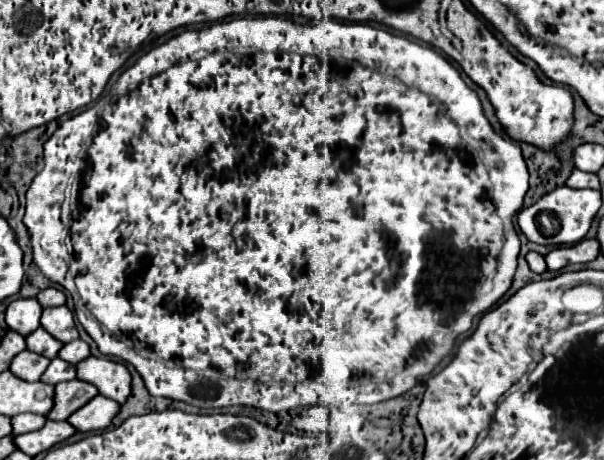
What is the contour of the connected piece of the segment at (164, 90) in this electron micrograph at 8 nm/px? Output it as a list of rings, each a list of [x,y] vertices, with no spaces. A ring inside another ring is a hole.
[[[238,18],[238,20],[232,20],[232,22],[218,22],[218,24],[212,24],[212,26],[208,26],[208,28],[202,28],[202,30],[186,30],[186,32],[182,32],[182,34],[178,34],[178,36],[174,36],[174,38],[170,38],[170,40],[168,40],[168,42],[166,42],[166,44],[162,44],[162,46],[158,46],[158,48],[154,48],[154,50],[150,50],[150,52],[148,52],[148,54],[144,54],[144,56],[142,56],[142,58],[140,58],[140,60],[138,60],[138,62],[136,62],[136,64],[134,64],[134,66],[130,66],[130,68],[128,68],[128,70],[124,70],[124,72],[122,72],[122,74],[120,74],[120,78],[118,78],[118,82],[116,82],[116,84],[114,84],[114,86],[112,86],[112,88],[110,88],[110,94],[108,94],[108,96],[102,96],[102,98],[100,98],[100,100],[98,100],[98,102],[96,102],[96,104],[94,104],[94,106],[92,106],[92,108],[88,108],[88,110],[82,110],[82,112],[80,112],[80,114],[76,114],[76,116],[72,116],[72,118],[68,118],[68,120],[66,120],[66,122],[62,122],[62,126],[60,126],[60,128],[58,128],[58,130],[56,130],[56,132],[54,132],[54,134],[52,134],[52,136],[50,136],[50,140],[48,140],[48,142],[46,142],[46,144],[44,144],[44,168],[42,168],[42,170],[40,170],[40,172],[38,172],[38,174],[36,174],[36,178],[34,178],[34,180],[32,180],[32,184],[30,184],[30,188],[28,188],[28,192],[26,192],[26,214],[24,214],[24,224],[26,224],[26,228],[28,228],[28,232],[30,232],[30,236],[32,236],[32,248],[34,248],[34,262],[36,262],[36,266],[38,266],[38,268],[40,268],[40,270],[42,270],[42,274],[44,274],[44,276],[46,276],[46,278],[50,278],[50,280],[52,280],[52,282],[58,282],[58,284],[62,284],[62,286],[64,286],[64,288],[66,288],[66,290],[68,290],[68,292],[70,292],[70,294],[72,294],[72,298],[74,298],[74,310],[76,310],[76,316],[78,316],[78,320],[80,320],[80,324],[82,324],[82,326],[84,326],[84,330],[86,330],[86,332],[88,332],[88,334],[90,334],[90,338],[92,338],[92,340],[94,340],[94,342],[96,342],[96,344],[98,344],[98,348],[100,348],[100,352],[102,352],[102,354],[112,354],[112,356],[118,356],[118,358],[122,358],[122,360],[124,360],[124,362],[128,362],[128,364],[132,364],[132,366],[134,366],[134,368],[136,368],[136,370],[138,370],[138,372],[140,372],[140,376],[142,376],[142,380],[144,380],[144,384],[146,384],[146,388],[148,388],[148,392],[150,392],[150,394],[152,394],[152,396],[164,396],[164,398],[172,398],[172,400],[182,400],[182,402],[188,402],[188,404],[192,404],[192,406],[198,406],[198,408],[222,408],[222,406],[238,406],[238,404],[244,404],[244,406],[254,406],[254,408],[260,408],[260,410],[270,410],[270,412],[288,412],[288,410],[294,410],[294,408],[300,408],[300,407],[306,407],[306,406],[315,406],[315,405],[317,405],[317,407],[325,407],[325,422],[326,422],[326,421],[327,421],[327,419],[328,419],[328,418],[329,418],[329,419],[333,419],[333,412],[344,412],[344,405],[345,405],[345,404],[346,404],[346,405],[347,405],[347,404],[349,404],[349,401],[350,401],[350,402],[354,402],[354,404],[376,404],[376,402],[384,402],[384,400],[390,400],[390,398],[396,398],[396,396],[400,396],[400,394],[404,394],[404,392],[408,392],[408,390],[410,390],[410,388],[414,388],[414,386],[416,386],[416,384],[418,384],[418,382],[420,382],[420,380],[422,380],[422,378],[424,378],[424,376],[428,376],[428,374],[430,374],[430,372],[432,372],[432,370],[434,370],[434,366],[436,366],[436,364],[438,364],[438,362],[440,362],[440,360],[442,360],[442,356],[446,356],[446,354],[448,354],[448,352],[450,352],[450,350],[452,350],[452,346],[454,346],[454,344],[456,344],[456,338],[458,338],[458,336],[460,336],[460,334],[464,334],[464,332],[466,332],[466,330],[468,330],[468,328],[470,328],[470,326],[472,326],[472,318],[474,318],[474,314],[480,314],[480,312],[484,312],[484,310],[488,310],[488,308],[490,308],[490,306],[492,306],[492,304],[494,304],[494,302],[496,302],[496,300],[498,300],[498,298],[500,298],[500,296],[502,296],[502,294],[504,294],[504,292],[506,292],[506,290],[508,290],[508,288],[510,288],[510,284],[512,284],[512,278],[514,278],[514,272],[516,272],[516,258],[518,258],[518,252],[520,252],[520,238],[518,238],[518,232],[516,232],[516,230],[514,230],[514,224],[512,224],[512,218],[514,218],[514,214],[516,214],[516,212],[518,212],[518,210],[520,210],[520,208],[522,208],[522,200],[524,200],[524,194],[526,194],[526,192],[528,192],[528,168],[526,168],[526,162],[524,162],[524,158],[522,158],[522,150],[520,150],[520,146],[518,146],[518,142],[512,142],[512,140],[504,140],[504,138],[502,138],[502,136],[498,136],[498,134],[496,134],[496,132],[494,132],[494,128],[492,128],[492,126],[490,126],[490,122],[488,122],[488,120],[486,120],[486,116],[484,116],[484,112],[482,112],[482,106],[480,106],[480,100],[478,100],[478,96],[476,96],[476,92],[474,92],[474,90],[472,90],[472,88],[468,88],[468,86],[466,86],[466,84],[464,84],[464,80],[462,80],[462,78],[460,78],[460,72],[458,72],[458,70],[456,70],[456,68],[454,68],[454,66],[452,66],[452,64],[451,64],[451,63],[450,63],[450,61],[449,61],[449,60],[448,60],[448,59],[447,59],[447,58],[446,58],[446,57],[445,57],[445,56],[442,56],[442,54],[441,54],[441,53],[440,53],[440,52],[438,52],[438,51],[437,51],[437,50],[434,50],[434,49],[433,49],[433,48],[432,48],[432,47],[429,47],[429,46],[425,46],[425,45],[422,45],[422,44],[421,44],[421,45],[420,45],[420,44],[419,44],[419,43],[417,43],[417,42],[415,42],[415,41],[412,41],[412,40],[410,40],[410,39],[408,39],[408,38],[407,38],[407,37],[405,37],[405,36],[402,36],[402,35],[394,35],[394,34],[390,34],[390,32],[386,32],[386,30],[380,30],[380,28],[372,28],[372,26],[368,26],[368,24],[342,24],[342,22],[334,22],[334,20],[330,20],[330,18],[324,18],[324,20],[322,20],[322,22],[318,22],[318,24],[316,24],[316,26],[300,26],[300,24],[294,24],[294,22],[290,22],[290,20],[284,20],[284,18]],[[70,178],[74,178],[74,182],[72,182],[72,204],[70,204],[70,216],[68,216],[68,220],[64,220],[64,218],[62,218],[62,202],[64,202],[64,198],[66,198],[66,196],[64,196],[64,192],[66,192],[66,186],[68,186],[68,182],[70,182]],[[408,256],[420,256],[420,258],[422,258],[422,266],[420,266],[420,272],[418,272],[418,274],[416,274],[416,276],[418,276],[418,284],[412,284],[412,288],[410,288],[410,280],[408,280],[408,276],[410,276],[410,274],[408,274]],[[428,342],[432,342],[432,350],[428,350],[428,348],[426,348],[426,346],[428,346]]]

